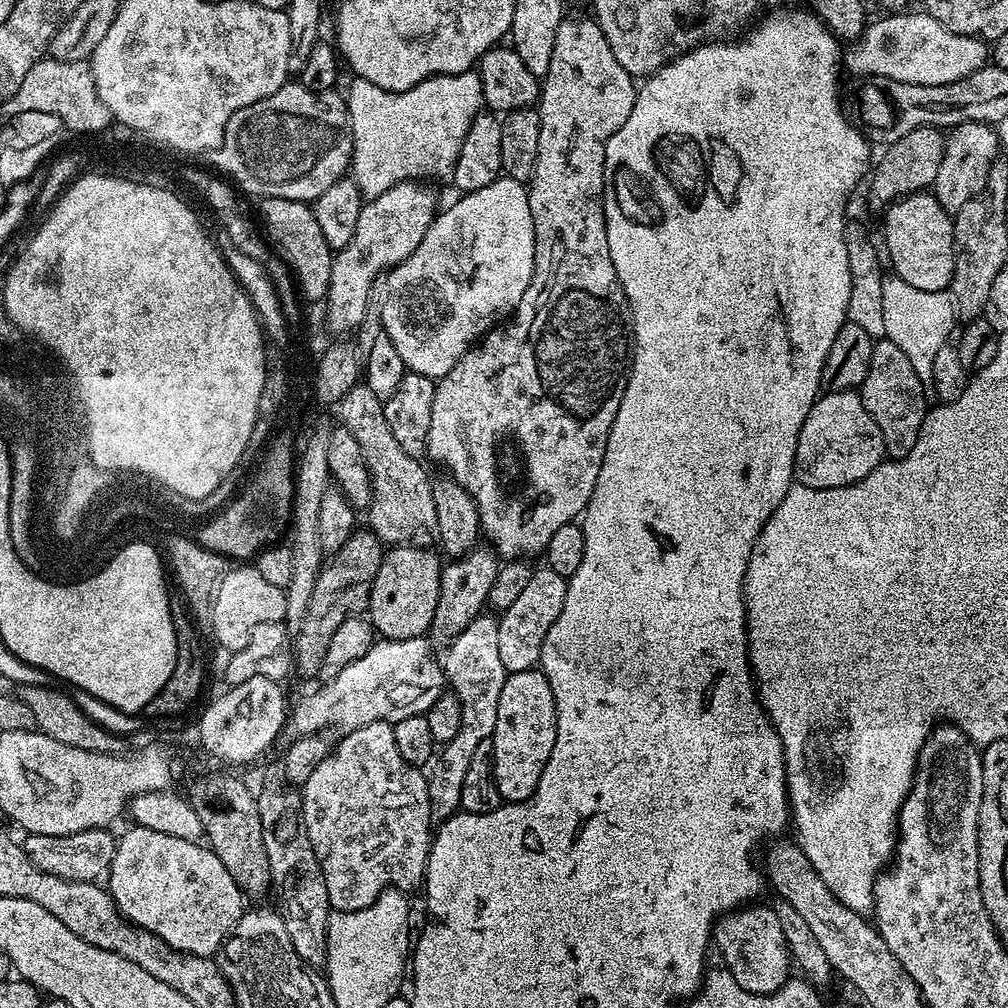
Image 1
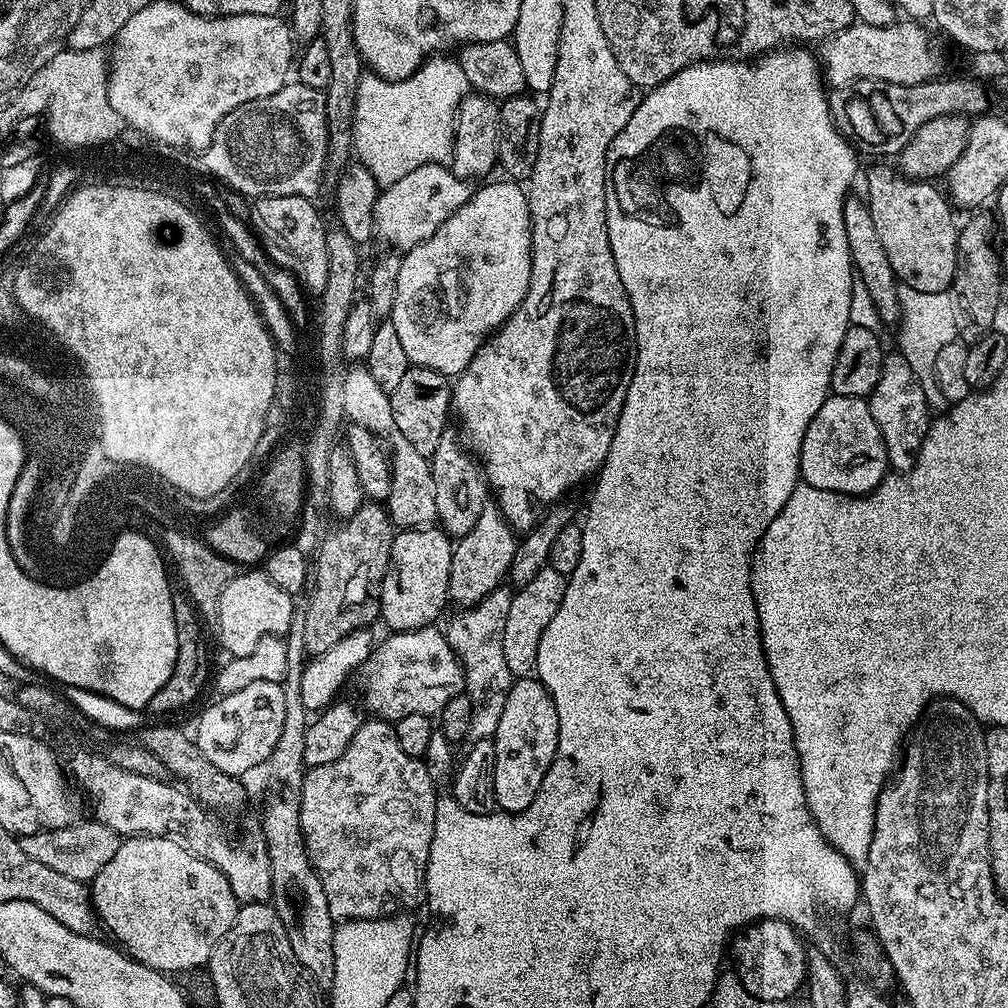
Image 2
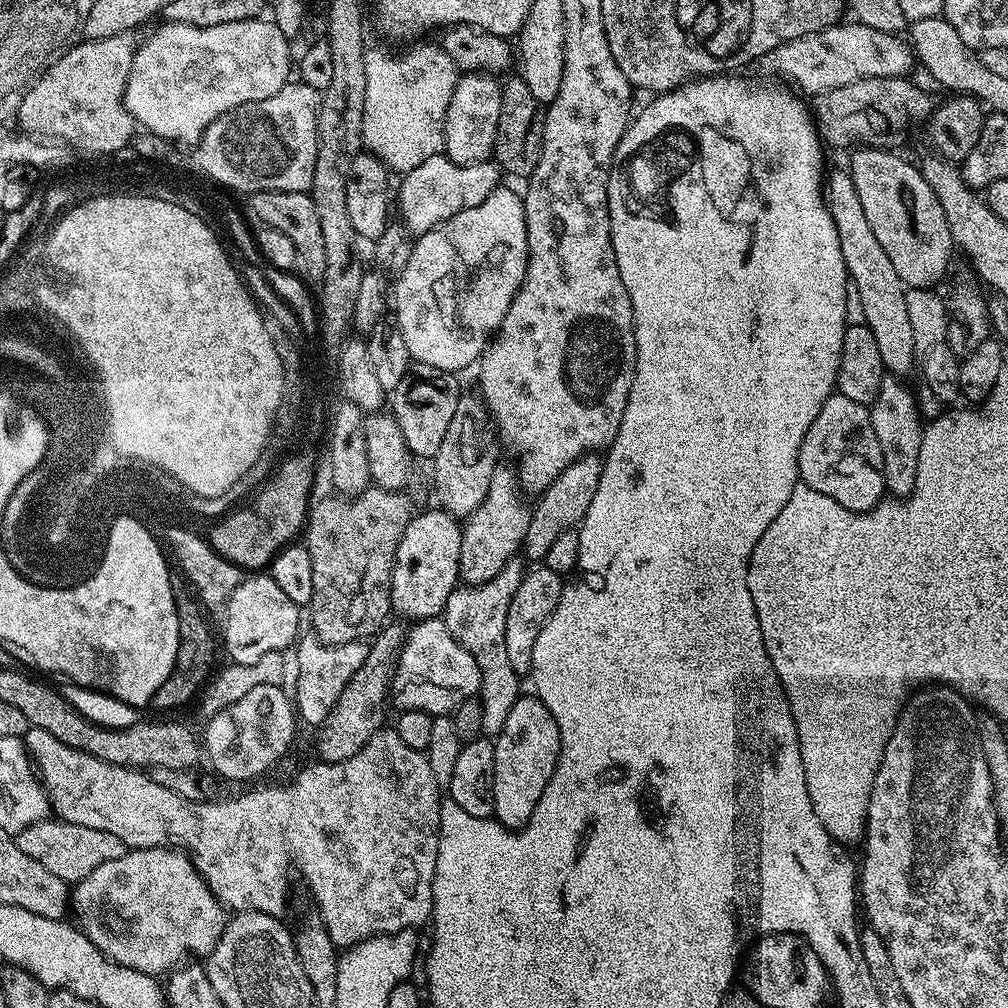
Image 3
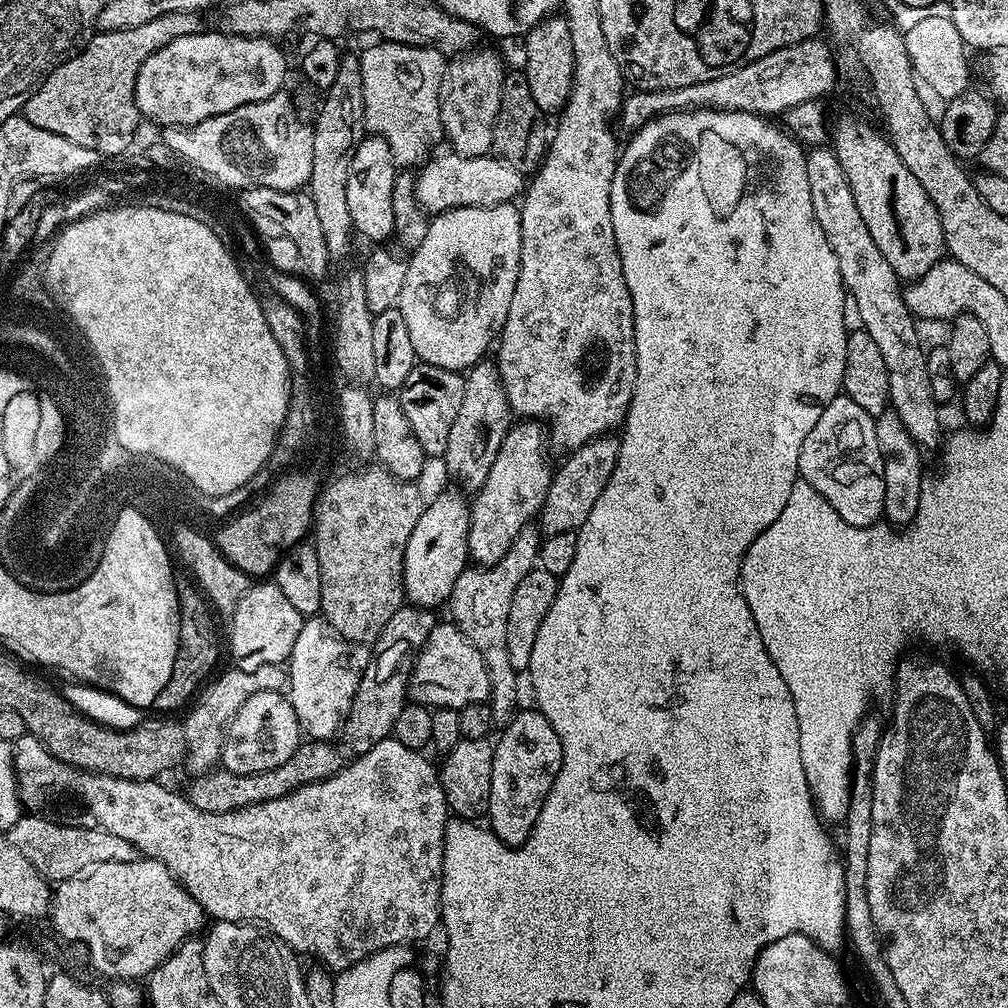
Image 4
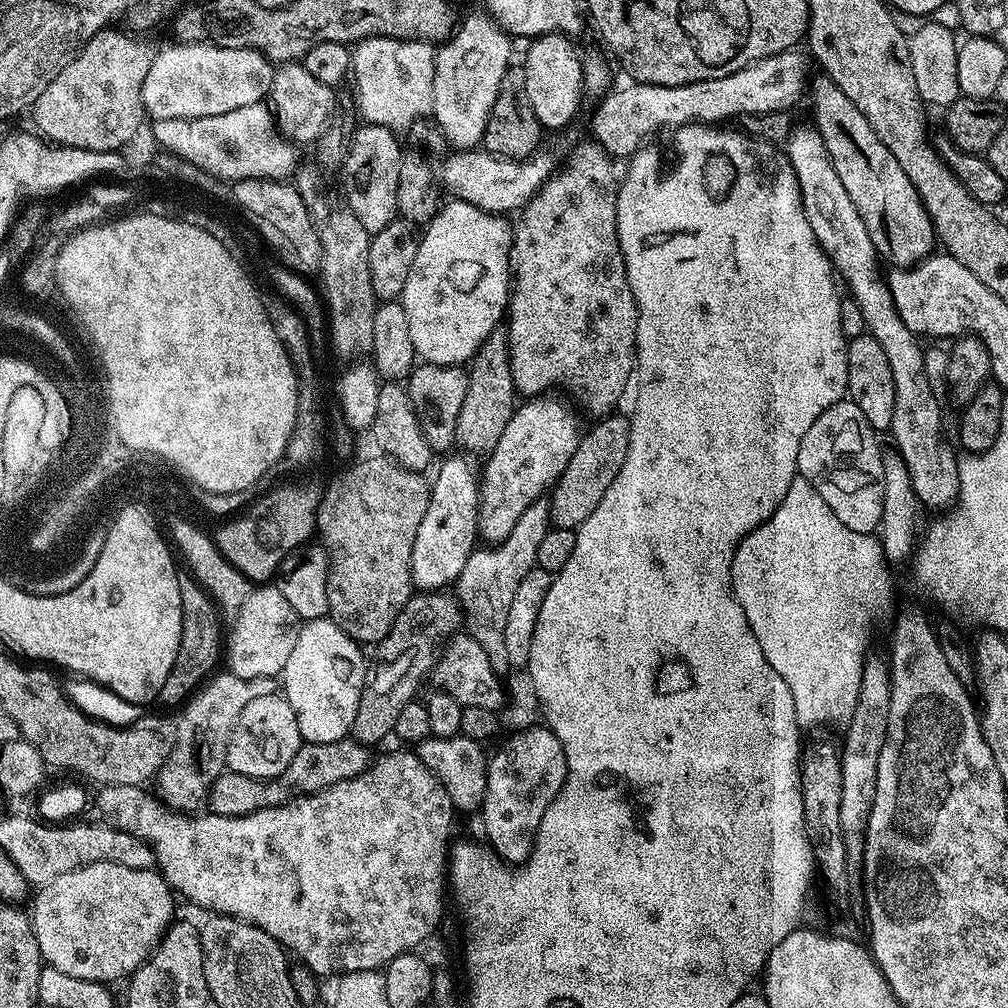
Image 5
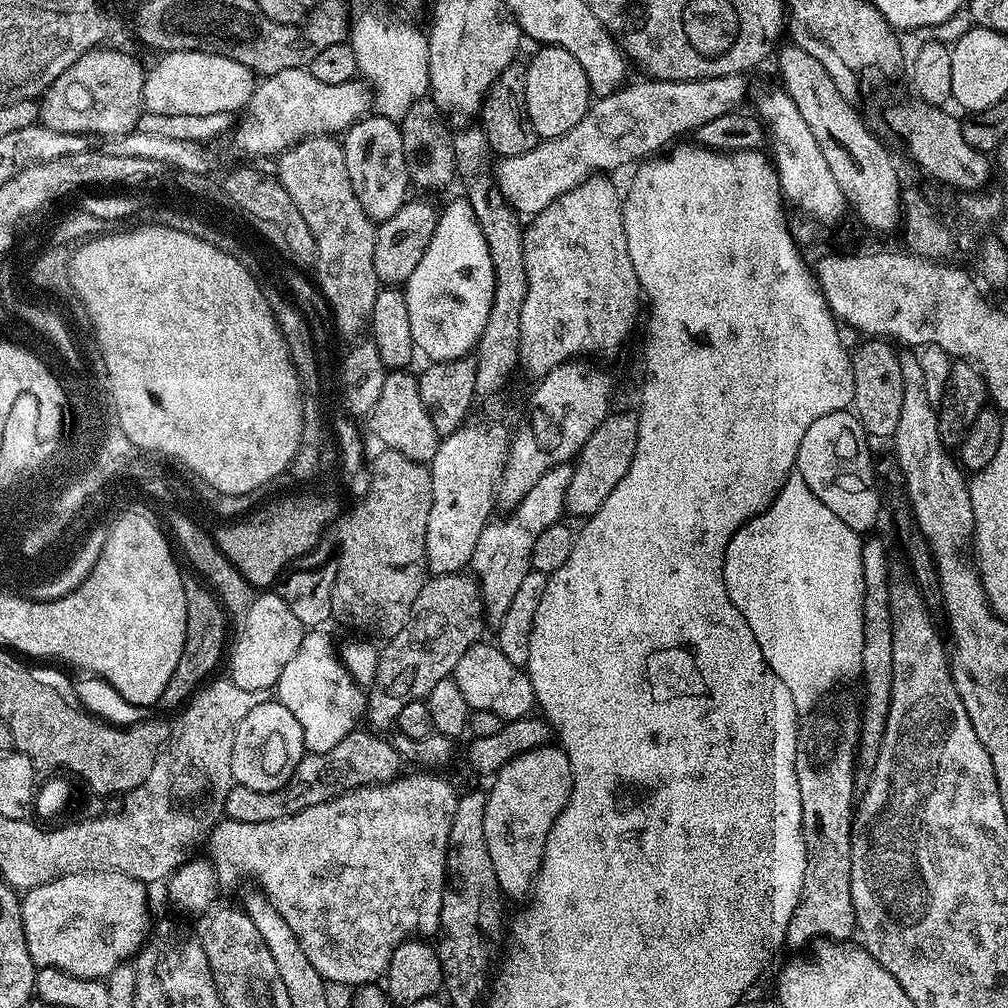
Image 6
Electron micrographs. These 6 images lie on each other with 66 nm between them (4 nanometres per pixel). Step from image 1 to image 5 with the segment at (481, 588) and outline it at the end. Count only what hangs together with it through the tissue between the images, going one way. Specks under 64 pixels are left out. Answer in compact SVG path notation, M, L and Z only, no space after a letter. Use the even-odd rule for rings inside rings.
M541 394L525 399L513 411L510 422L506 422L506 430L502 430L502 438L498 438L494 450L487 453L488 465L482 468L482 475L480 476L480 527L478 536L481 541L487 542L489 545L501 544L506 538L506 534L510 534L510 530L514 530L518 518L522 518L526 506L530 506L535 500L541 499L560 479L560 475L566 470L566 466L570 466L570 458L574 458L574 450L578 450L580 445L582 427L580 428L581 413L571 403L569 404L563 404L556 397L556 394Z

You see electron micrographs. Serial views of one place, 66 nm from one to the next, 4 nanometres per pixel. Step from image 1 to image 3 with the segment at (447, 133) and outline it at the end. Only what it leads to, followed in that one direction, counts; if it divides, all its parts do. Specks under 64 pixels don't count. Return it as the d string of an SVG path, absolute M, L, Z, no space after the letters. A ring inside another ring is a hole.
M439 46L433 48L412 48L409 52L404 52L401 56L391 56L388 52L383 52L380 48L369 47L365 58L366 66L366 92L365 92L365 108L364 117L362 118L363 147L372 155L378 157L388 169L393 173L403 174L414 170L414 166L418 166L418 162L426 162L426 158L431 156L439 156L444 151L444 123L446 122L446 110L450 106L450 94L454 94L454 86L458 79L458 69L454 61L450 58L450 54L446 54L444 49Z

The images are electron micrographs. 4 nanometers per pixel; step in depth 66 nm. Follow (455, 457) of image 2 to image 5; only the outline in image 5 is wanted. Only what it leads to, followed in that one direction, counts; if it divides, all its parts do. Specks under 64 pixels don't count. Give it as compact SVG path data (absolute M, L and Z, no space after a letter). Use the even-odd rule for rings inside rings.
M507 327L495 328L490 338L486 338L486 342L482 342L480 349L473 354L466 371L468 385L466 398L462 401L462 414L458 414L456 444L464 447L461 449L468 454L487 454L494 450L498 438L502 438L502 430L506 430L506 422L510 422L518 404L518 393L510 370Z

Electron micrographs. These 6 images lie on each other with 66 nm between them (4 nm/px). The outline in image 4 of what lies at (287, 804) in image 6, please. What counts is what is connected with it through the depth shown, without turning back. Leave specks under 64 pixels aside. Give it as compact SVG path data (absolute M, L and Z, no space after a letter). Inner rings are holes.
M305 739L294 750L294 754L290 754L290 758L282 762L282 766L274 766L274 770L262 770L258 774L238 774L230 771L229 768L217 766L211 772L192 776L189 779L186 795L189 802L198 806L200 812L226 814L251 804L277 800L298 790L304 784L313 784L330 778L339 768L344 767L345 763L344 752L336 742Z

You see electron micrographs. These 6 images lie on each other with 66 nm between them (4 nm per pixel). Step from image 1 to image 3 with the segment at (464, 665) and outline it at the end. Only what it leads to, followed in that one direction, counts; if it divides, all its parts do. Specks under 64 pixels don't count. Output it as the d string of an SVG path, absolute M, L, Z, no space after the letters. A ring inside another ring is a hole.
M512 559L502 566L494 578L485 584L457 586L446 598L446 606L442 619L446 630L470 654L474 654L474 662L480 671L480 690L478 699L482 706L482 733L485 737L495 738L500 735L502 726L506 726L506 717L510 714L510 706L522 695L521 677L510 666L510 657L506 654L506 614L510 606L510 598L514 598L514 590L522 582L525 565L519 559Z

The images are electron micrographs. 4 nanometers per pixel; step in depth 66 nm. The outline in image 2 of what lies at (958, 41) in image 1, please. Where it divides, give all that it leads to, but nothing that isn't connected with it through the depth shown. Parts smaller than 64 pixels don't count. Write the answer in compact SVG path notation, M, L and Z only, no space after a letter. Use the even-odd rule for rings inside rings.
M909 18L884 26L852 23L849 28L843 28L823 41L824 49L818 52L823 79L827 83L829 80L832 88L841 88L855 80L881 80L914 86L933 79L939 73L936 71L940 68L940 56L923 26L923 23Z

